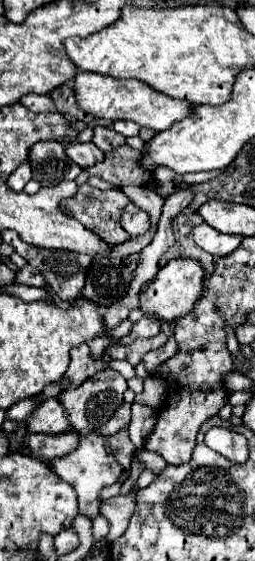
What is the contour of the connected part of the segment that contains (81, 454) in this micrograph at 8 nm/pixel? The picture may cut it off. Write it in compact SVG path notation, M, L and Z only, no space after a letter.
M95 431L83 435L79 439L79 445L71 453L67 453L63 459L55 459L53 463L49 463L49 467L75 489L79 501L79 513L89 519L95 519L99 515L99 491L107 485L113 485L123 471L121 465L115 461L115 457L109 453L107 439Z

